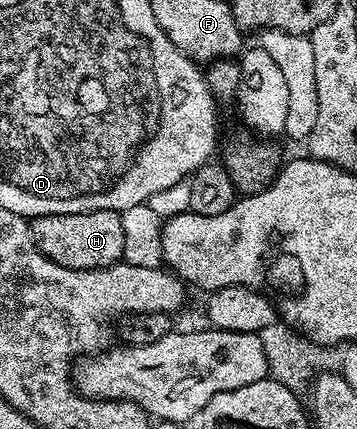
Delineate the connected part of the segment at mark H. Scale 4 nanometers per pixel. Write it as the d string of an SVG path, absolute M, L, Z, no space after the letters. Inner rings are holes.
M88 211L66 215L40 215L32 220L29 231L35 245L51 261L67 269L99 269L122 262L123 221L115 211Z

